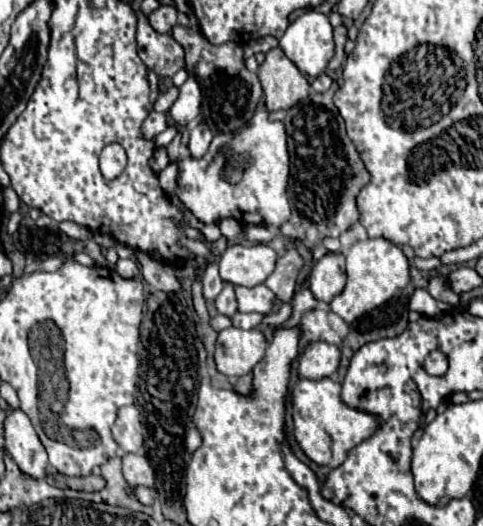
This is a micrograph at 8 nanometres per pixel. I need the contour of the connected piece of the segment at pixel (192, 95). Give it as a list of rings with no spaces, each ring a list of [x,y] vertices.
[[[188,77],[186,83],[182,87],[178,87],[180,95],[178,99],[174,101],[174,105],[168,109],[168,117],[178,125],[178,127],[184,127],[188,125],[190,121],[198,119],[200,115],[200,87],[198,87],[198,81],[196,77]]]

